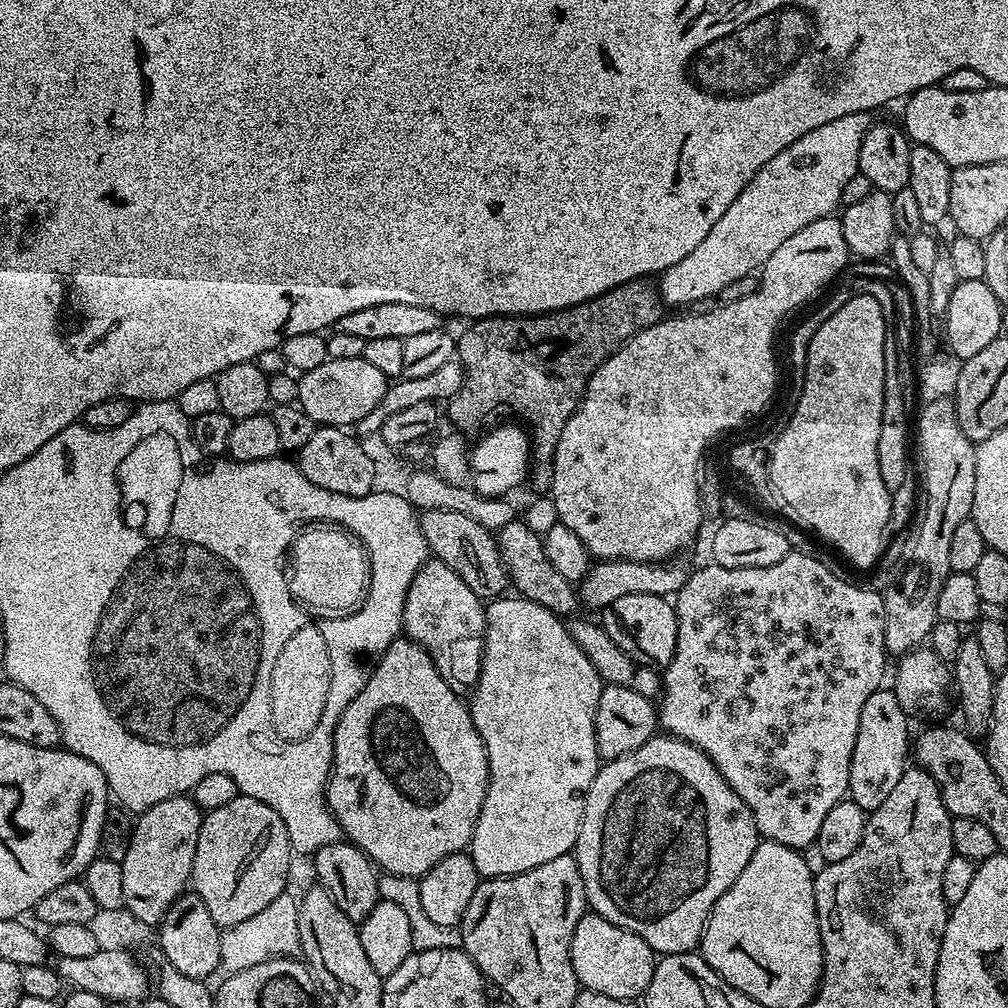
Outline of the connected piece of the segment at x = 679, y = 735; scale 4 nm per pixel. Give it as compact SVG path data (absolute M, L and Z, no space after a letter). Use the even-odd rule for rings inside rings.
M789 551L782 562L774 562L774 566L762 566L761 568L727 568L718 566L711 562L705 563L705 568L700 568L696 573L689 575L681 586L679 592L674 596L674 607L676 609L676 621L678 622L678 642L674 646L674 658L662 670L662 691L658 696L658 724L667 735L675 736L677 740L692 745L699 752L704 752L708 756L709 762L726 778L726 782L746 802L750 814L754 814L756 831L765 840L773 840L782 846L790 846L797 850L811 849L818 838L818 830L822 830L822 821L826 819L826 814L838 806L838 802L849 795L848 783L850 782L850 762L854 758L854 742L858 738L858 722L862 718L862 706L866 706L866 698L874 691L872 684L872 595L871 587L859 588L856 584L851 584L848 580L843 580L836 572L831 572L822 561L816 560L815 555L807 556L801 552Z

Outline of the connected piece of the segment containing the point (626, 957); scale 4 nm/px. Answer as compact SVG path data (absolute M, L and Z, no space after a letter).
M586 914L580 919L570 946L570 962L581 989L619 1000L635 1001L643 997L650 986L657 959L657 953L638 934L614 926L614 922L595 914Z

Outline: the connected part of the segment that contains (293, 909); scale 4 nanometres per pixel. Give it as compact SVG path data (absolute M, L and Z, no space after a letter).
M288 890L274 898L266 910L254 914L254 918L246 918L246 922L238 922L238 926L223 929L220 933L220 968L228 974L250 970L250 966L258 966L258 962L278 956L292 958L299 952L298 900Z

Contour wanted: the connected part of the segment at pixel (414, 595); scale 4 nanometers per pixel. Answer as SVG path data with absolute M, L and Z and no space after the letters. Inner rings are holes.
M429 558L417 570L410 582L410 590L406 594L406 602L404 603L402 632L407 639L413 640L418 647L425 648L432 661L436 663L439 672L445 673L447 667L450 666L450 646L459 643L459 640L483 637L485 607L485 601L476 596L474 590L470 590L470 586L466 586L466 582L462 582L462 578L458 578L458 574L454 574L454 570L450 570L450 566L446 566L446 562Z

